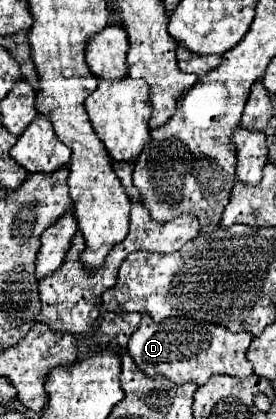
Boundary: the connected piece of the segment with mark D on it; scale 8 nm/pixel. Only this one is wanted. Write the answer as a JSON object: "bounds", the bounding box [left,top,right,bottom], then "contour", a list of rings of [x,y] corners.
{"bounds":[125,315,253,385],"contour":[[[143,315],[141,325],[131,335],[125,351],[145,375],[161,373],[175,383],[193,381],[197,385],[205,385],[215,373],[233,377],[253,375],[253,367],[245,357],[251,339],[251,333],[231,333],[223,325],[215,323],[203,323],[187,317],[173,317],[155,323],[149,315]]]}

